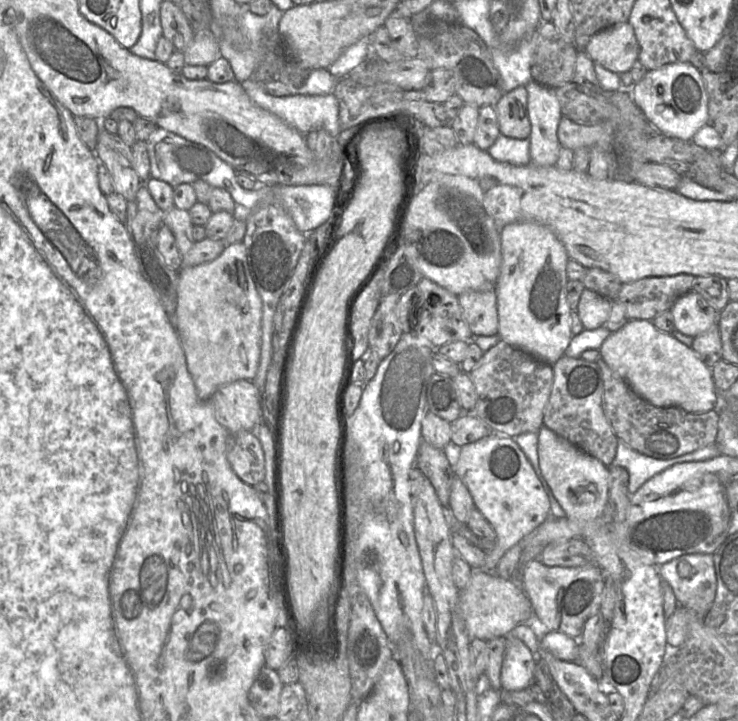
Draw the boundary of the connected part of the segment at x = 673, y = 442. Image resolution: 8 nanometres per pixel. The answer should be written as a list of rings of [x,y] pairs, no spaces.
[[[601,357],[596,363],[603,378],[603,411],[618,440],[656,459],[676,458],[715,443],[718,409],[706,413],[690,413],[678,407],[656,407],[637,395]]]

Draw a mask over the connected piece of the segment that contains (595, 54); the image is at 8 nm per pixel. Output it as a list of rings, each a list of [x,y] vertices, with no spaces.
[[[629,22],[618,23],[592,36],[585,48],[586,54],[594,64],[600,64],[605,69],[616,74],[630,71],[638,61],[640,47],[633,27]]]

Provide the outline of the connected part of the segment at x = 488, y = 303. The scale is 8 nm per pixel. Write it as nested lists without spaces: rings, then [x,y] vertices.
[[[495,290],[468,291],[458,296],[462,313],[473,336],[498,334]]]

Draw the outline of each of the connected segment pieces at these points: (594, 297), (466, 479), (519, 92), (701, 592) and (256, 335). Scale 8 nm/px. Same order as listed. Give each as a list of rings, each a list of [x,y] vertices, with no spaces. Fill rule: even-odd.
[[[585,288],[576,310],[584,329],[593,330],[600,328],[607,321],[611,306],[612,301]]]
[[[494,433],[460,447],[454,474],[467,487],[476,509],[496,533],[496,546],[486,552],[484,570],[494,571],[508,549],[548,519],[550,503],[533,466],[514,438]]]
[[[524,86],[505,92],[495,105],[500,133],[515,139],[527,139],[531,133],[528,94]]]
[[[686,554],[658,567],[662,580],[672,588],[679,605],[685,605],[698,616],[710,610],[717,590],[717,578],[712,554]],[[681,561],[691,566],[690,575],[682,577],[678,572]]]
[[[242,242],[226,246],[222,254],[210,262],[179,270],[178,306],[172,320],[185,353],[187,369],[201,399],[210,399],[225,384],[255,377],[260,361],[262,301]]]

